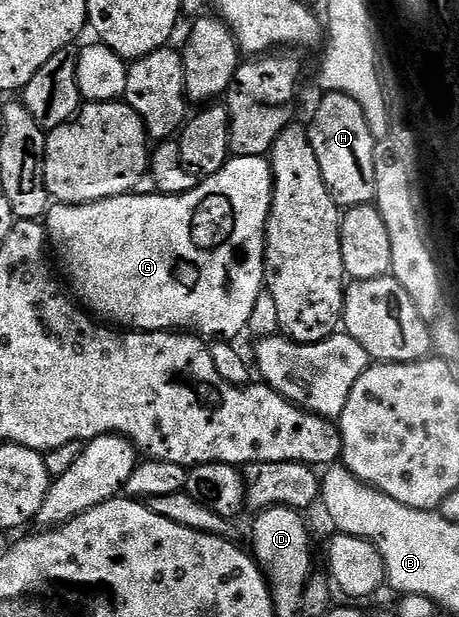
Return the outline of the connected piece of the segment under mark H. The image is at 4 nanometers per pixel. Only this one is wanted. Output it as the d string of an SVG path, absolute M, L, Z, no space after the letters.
M327 92L321 98L308 123L312 150L316 150L316 162L320 162L320 174L339 209L374 204L378 194L376 167L373 166L376 141L372 130L368 130L364 110L360 110L360 102L348 98L348 94Z

